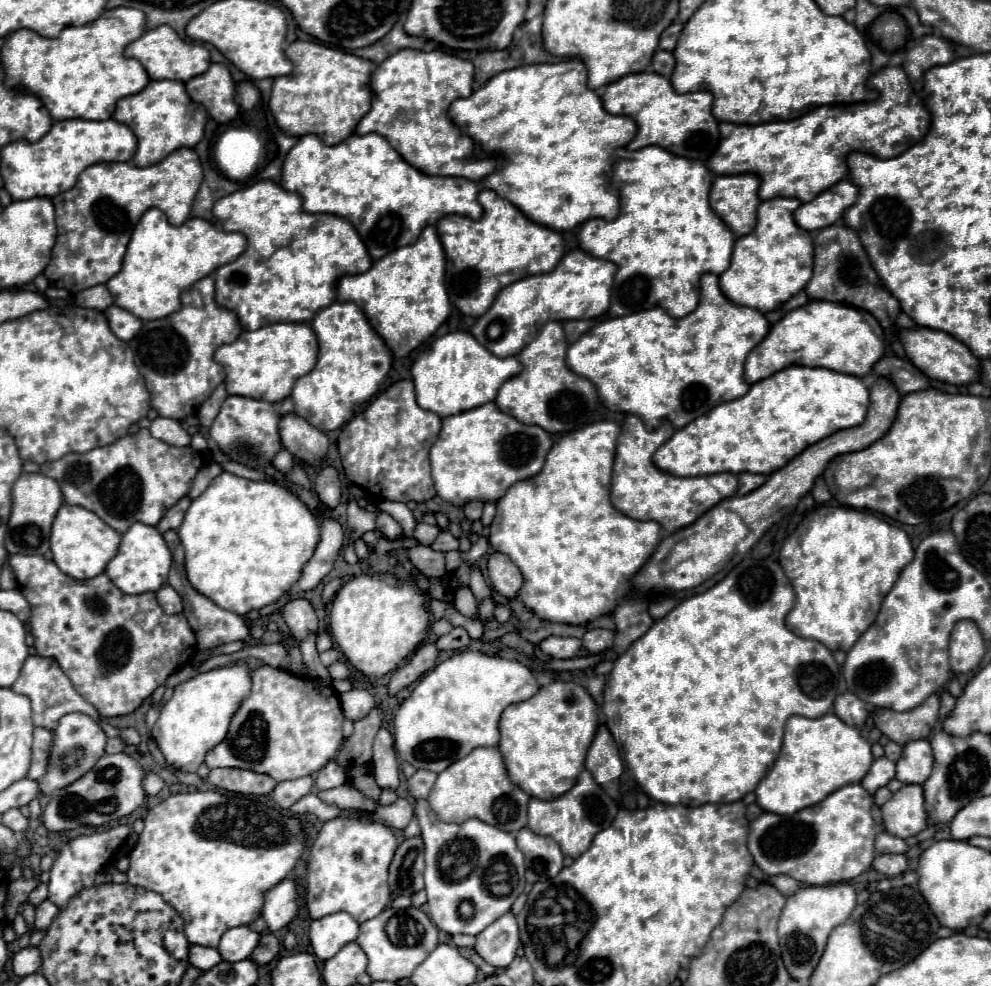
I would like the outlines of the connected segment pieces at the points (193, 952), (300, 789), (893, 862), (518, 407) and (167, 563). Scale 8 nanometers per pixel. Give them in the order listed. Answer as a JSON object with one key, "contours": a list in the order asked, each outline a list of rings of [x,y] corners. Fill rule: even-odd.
{"contours":[[[[192,944],[190,946],[190,952],[188,952],[188,960],[192,966],[200,968],[200,970],[210,970],[212,966],[216,966],[222,958],[218,954],[218,950],[214,948],[206,948],[206,946],[198,946],[198,944]]],[[[302,776],[296,780],[286,780],[286,782],[278,782],[276,790],[270,794],[274,798],[274,802],[280,808],[290,808],[294,802],[298,802],[302,796],[306,796],[314,786],[314,778],[312,776]]],[[[876,854],[874,862],[872,862],[874,870],[884,874],[884,876],[900,876],[908,870],[908,862],[902,854]]],[[[548,322],[542,326],[540,334],[518,354],[524,370],[502,384],[496,396],[496,406],[520,422],[532,422],[544,426],[550,434],[566,434],[582,428],[592,420],[598,408],[598,392],[594,384],[566,366],[566,336],[560,322]]],[[[136,522],[130,526],[126,534],[122,534],[118,554],[108,562],[106,574],[124,594],[142,594],[142,592],[156,592],[162,584],[166,584],[170,566],[172,566],[172,552],[166,546],[158,528]]]]}

